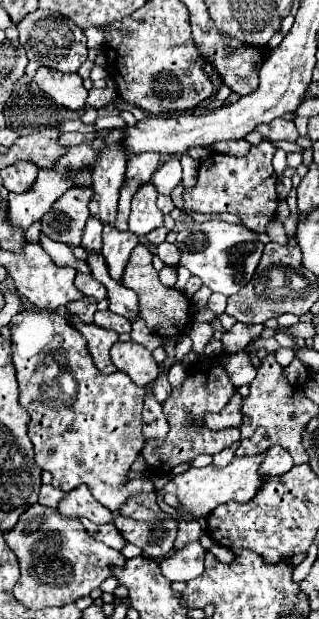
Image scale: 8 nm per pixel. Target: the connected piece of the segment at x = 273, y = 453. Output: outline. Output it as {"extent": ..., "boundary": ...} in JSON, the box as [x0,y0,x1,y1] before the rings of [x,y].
{"extent":[261,445,293,475],"boundary":[[[279,445],[265,451],[265,461],[261,463],[263,475],[283,475],[293,467],[293,459],[287,451],[283,451]]]}

